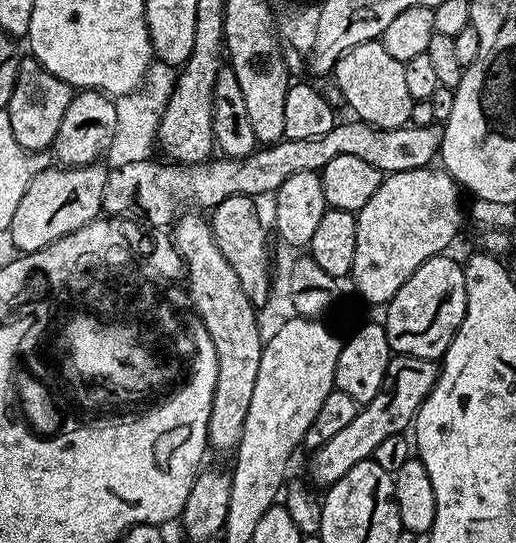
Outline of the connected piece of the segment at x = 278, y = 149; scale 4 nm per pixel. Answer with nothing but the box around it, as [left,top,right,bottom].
[102,120,442,230]

